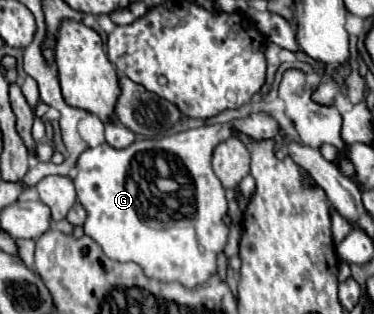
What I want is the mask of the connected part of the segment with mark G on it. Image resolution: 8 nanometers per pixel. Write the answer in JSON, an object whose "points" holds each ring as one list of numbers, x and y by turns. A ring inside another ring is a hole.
{"points":[[252,113,246,119,236,119,224,125,204,125,198,129,166,135,162,139,136,139,126,149,114,149,108,143,96,149,86,149,76,161,78,173,74,177,78,201,86,209,84,233,102,247,106,257,120,263,132,261,140,265,144,275,150,279,158,279,162,283,178,281,186,289,196,289,204,285,216,273,216,259,224,251,230,233,224,223,224,217,228,215,226,191,212,169,212,151,218,143,226,141,232,135,232,127,254,139,278,137,280,133,278,121,272,119,268,113],[158,155,164,157,170,165,170,181,174,181,174,187,178,189,160,189,162,183,158,181,162,179,154,169,154,157]]}

